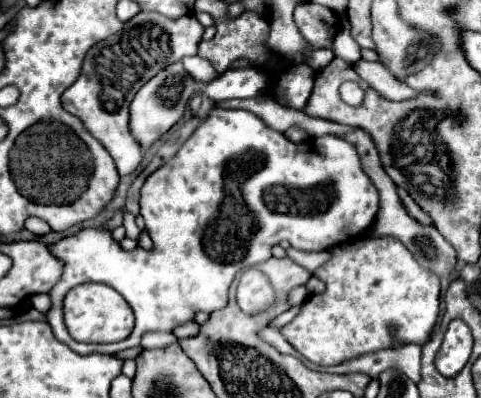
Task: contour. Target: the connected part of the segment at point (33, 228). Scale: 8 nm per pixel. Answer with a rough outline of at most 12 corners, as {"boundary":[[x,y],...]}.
{"boundary":[[27,219],[25,225],[35,235],[51,233],[51,227],[41,219]]}

